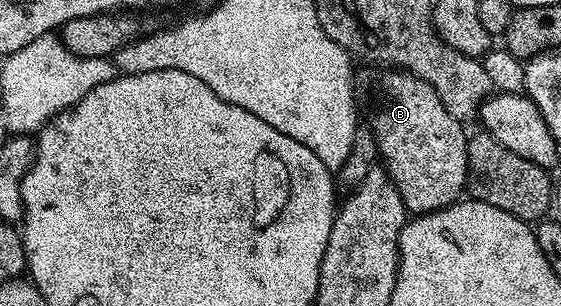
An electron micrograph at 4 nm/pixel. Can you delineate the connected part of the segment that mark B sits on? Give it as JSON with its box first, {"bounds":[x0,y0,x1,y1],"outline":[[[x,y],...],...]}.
{"bounds":[357,68,468,215],"outline":[[[371,68],[371,71],[358,71],[357,86],[360,91],[367,90],[371,97],[371,134],[375,137],[375,146],[379,149],[379,154],[383,157],[382,169],[387,171],[387,175],[393,180],[397,192],[401,196],[403,206],[412,215],[432,214],[434,210],[440,210],[446,206],[460,201],[464,197],[467,188],[467,140],[468,131],[463,131],[464,123],[460,119],[453,117],[449,112],[445,112],[445,104],[441,104],[441,96],[433,92],[433,88],[425,80],[421,80],[416,74],[408,74],[407,71],[398,68]]]}

